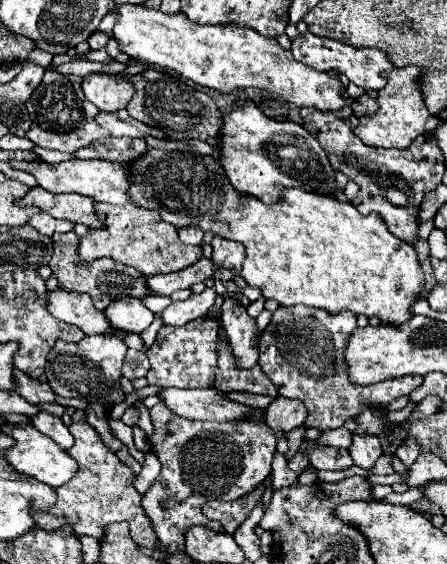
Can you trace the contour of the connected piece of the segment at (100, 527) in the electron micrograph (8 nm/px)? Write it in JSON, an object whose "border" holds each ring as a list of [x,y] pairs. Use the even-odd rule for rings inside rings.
{"border":[[[75,422],[69,426],[69,430],[75,436],[75,444],[67,452],[77,460],[79,472],[73,480],[69,480],[69,484],[57,488],[57,508],[51,508],[49,512],[37,512],[37,526],[43,530],[59,530],[63,524],[69,524],[73,526],[75,536],[87,534],[97,540],[103,540],[107,524],[127,522],[129,532],[139,546],[155,548],[159,540],[153,532],[149,516],[141,506],[143,496],[133,486],[135,474],[119,474],[119,468],[127,466],[113,452],[109,452],[109,448],[103,444],[93,426],[89,426],[87,422]]]}

